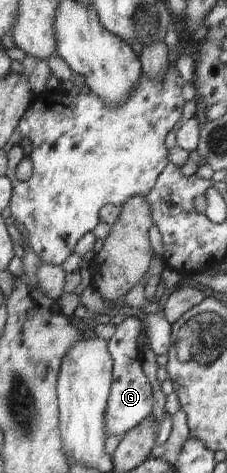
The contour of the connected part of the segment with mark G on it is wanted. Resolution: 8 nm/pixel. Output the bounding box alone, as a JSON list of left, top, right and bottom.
[104,316,155,437]

